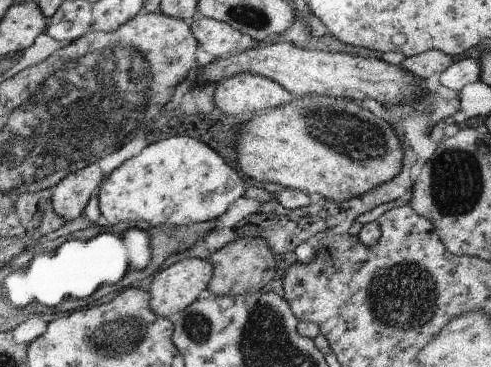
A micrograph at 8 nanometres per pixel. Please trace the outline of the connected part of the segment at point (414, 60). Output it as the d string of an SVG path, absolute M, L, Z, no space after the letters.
M426 51L426 53L414 55L414 57L406 57L398 67L404 69L406 73L410 73L412 77L426 79L432 73L442 75L450 65L452 65L450 55L446 55L442 51Z

